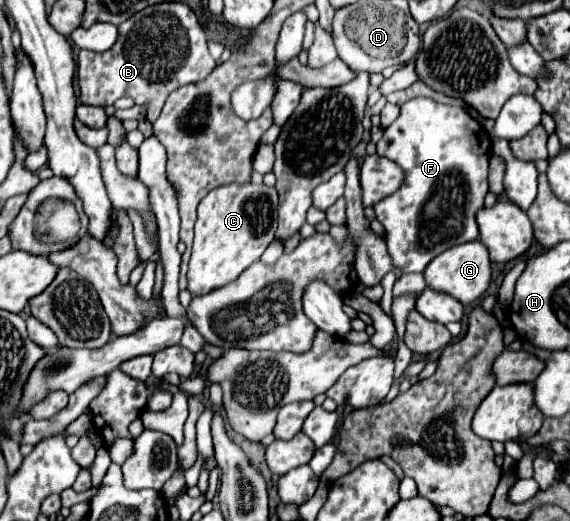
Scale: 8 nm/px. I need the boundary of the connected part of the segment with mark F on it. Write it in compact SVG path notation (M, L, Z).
M414 98L402 106L400 116L384 130L384 136L376 144L376 148L380 156L398 162L400 168L406 172L404 186L396 194L380 200L374 206L378 222L388 232L386 244L396 270L400 270L402 274L423 272L426 264L440 252L456 244L470 242L478 236L474 216L484 206L484 196L489 189L490 136L480 122L470 118L464 108L438 104L432 98Z

